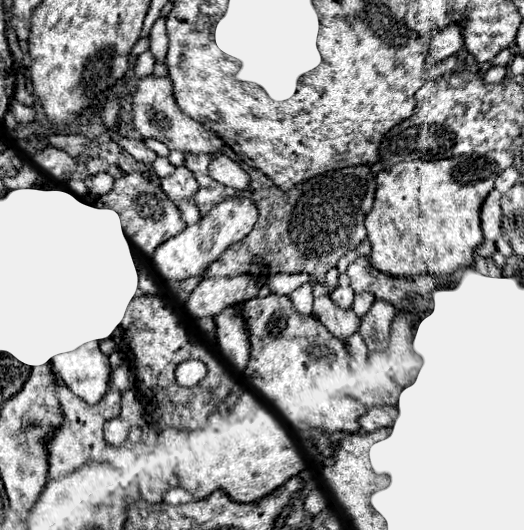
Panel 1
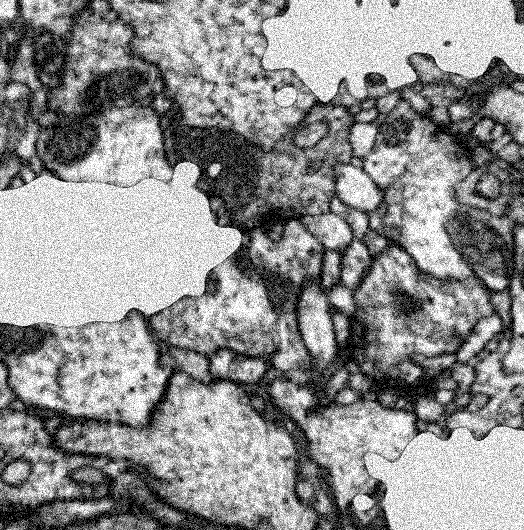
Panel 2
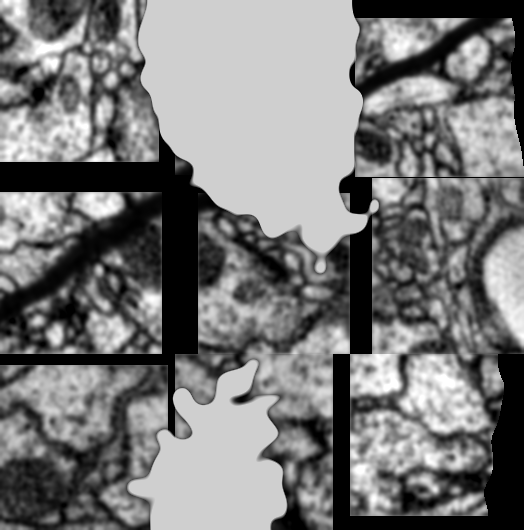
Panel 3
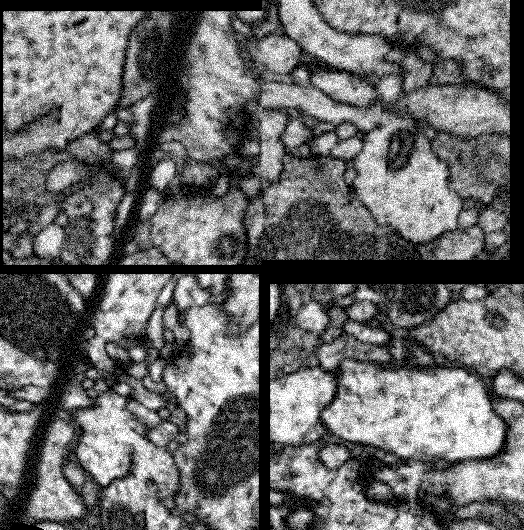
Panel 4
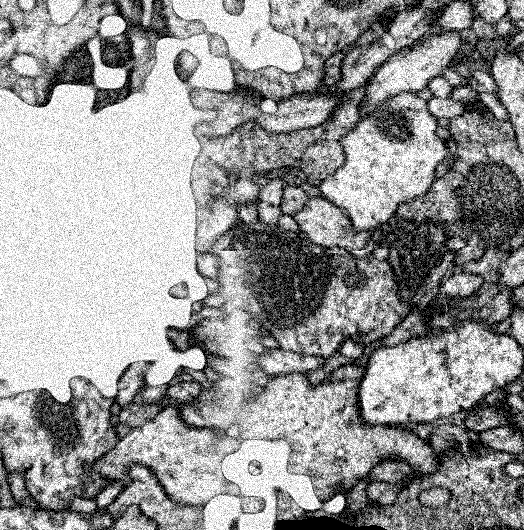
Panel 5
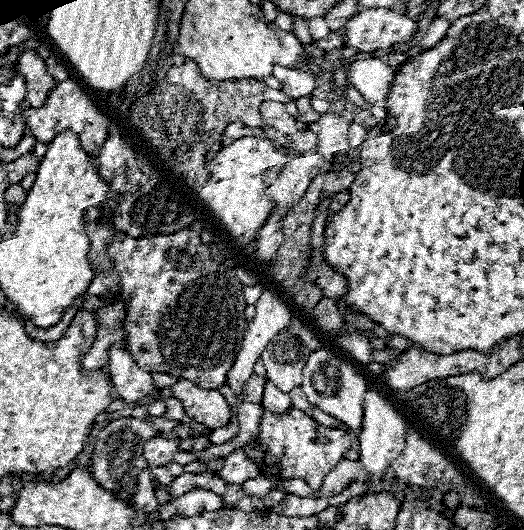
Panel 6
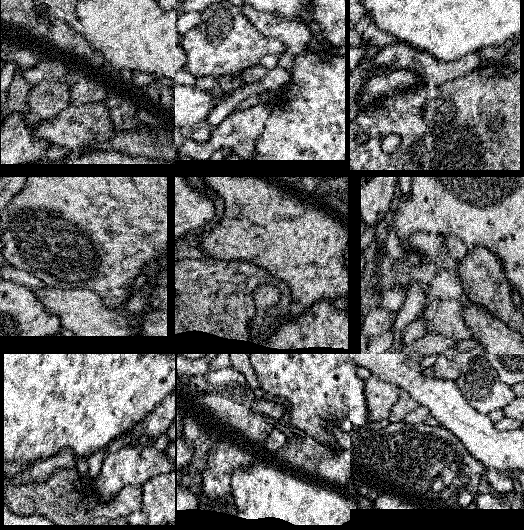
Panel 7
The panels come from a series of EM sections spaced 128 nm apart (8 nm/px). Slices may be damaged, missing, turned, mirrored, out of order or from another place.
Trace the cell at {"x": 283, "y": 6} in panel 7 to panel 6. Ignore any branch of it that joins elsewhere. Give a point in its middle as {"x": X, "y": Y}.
{"x": 383, "y": 434}

